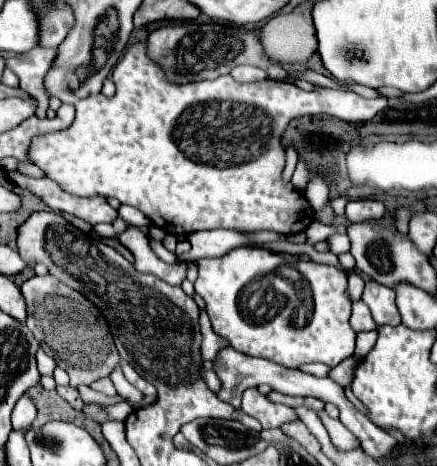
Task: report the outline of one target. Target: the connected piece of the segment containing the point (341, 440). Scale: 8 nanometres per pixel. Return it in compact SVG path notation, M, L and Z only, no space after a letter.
M320 410L318 416L320 416L324 428L328 430L334 446L338 446L340 450L350 450L350 448L354 448L354 444L356 444L354 434L352 434L344 424L340 424L338 418L330 418L330 416L326 414L326 410Z

